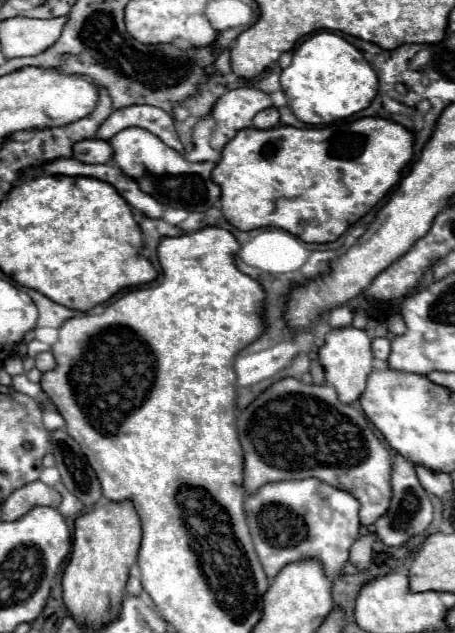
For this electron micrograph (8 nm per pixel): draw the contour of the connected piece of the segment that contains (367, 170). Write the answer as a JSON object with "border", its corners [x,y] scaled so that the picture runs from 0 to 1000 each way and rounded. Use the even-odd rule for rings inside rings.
{"border":[[[837,185],[662,204],[640,197],[609,197],[600,204],[543,201],[495,229],[486,254],[464,273],[464,286],[486,295],[486,330],[512,359],[530,365],[609,359],[653,371],[670,384],[723,384],[749,374],[767,355],[785,352],[811,330],[851,311],[881,283],[881,270],[903,254],[903,245],[908,210]]]}

